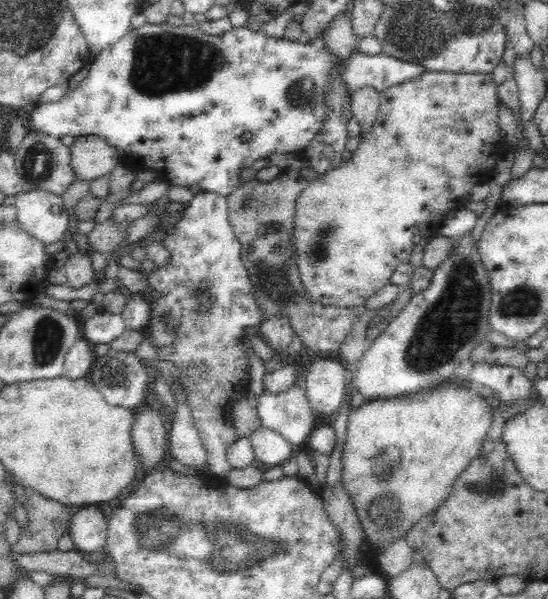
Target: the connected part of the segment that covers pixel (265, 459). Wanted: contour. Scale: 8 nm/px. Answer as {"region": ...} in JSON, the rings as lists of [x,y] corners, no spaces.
{"region":[[[261,425],[249,438],[256,459],[266,465],[280,466],[291,457],[291,443],[267,427]]]}

